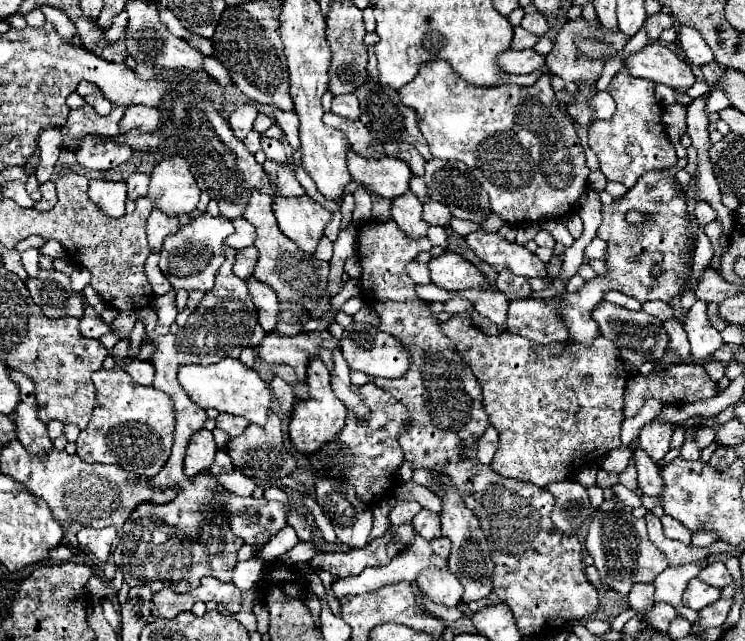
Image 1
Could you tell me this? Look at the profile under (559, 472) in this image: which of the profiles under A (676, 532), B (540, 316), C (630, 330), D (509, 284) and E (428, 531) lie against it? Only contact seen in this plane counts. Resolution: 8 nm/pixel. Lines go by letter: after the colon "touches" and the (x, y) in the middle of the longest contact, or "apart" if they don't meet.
A: apart
B: touches (536, 340)
C: touches (619, 350)
D: apart
E: apart

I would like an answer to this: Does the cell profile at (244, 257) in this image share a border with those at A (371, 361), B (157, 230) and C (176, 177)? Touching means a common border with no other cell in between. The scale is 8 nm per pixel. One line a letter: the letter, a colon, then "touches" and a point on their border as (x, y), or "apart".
A: apart
B: apart
C: apart

